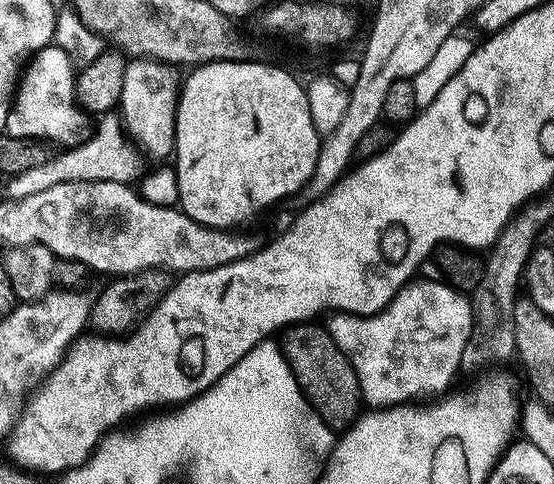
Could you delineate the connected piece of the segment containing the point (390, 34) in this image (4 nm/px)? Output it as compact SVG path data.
M380 26L370 34L364 56L361 57L361 72L356 85L351 87L350 106L337 130L331 133L321 145L315 176L309 182L306 192L312 198L328 195L344 178L355 159L360 140L383 119L387 91L398 81L412 80L423 71L426 63L424 44L426 38L418 30L407 26Z

